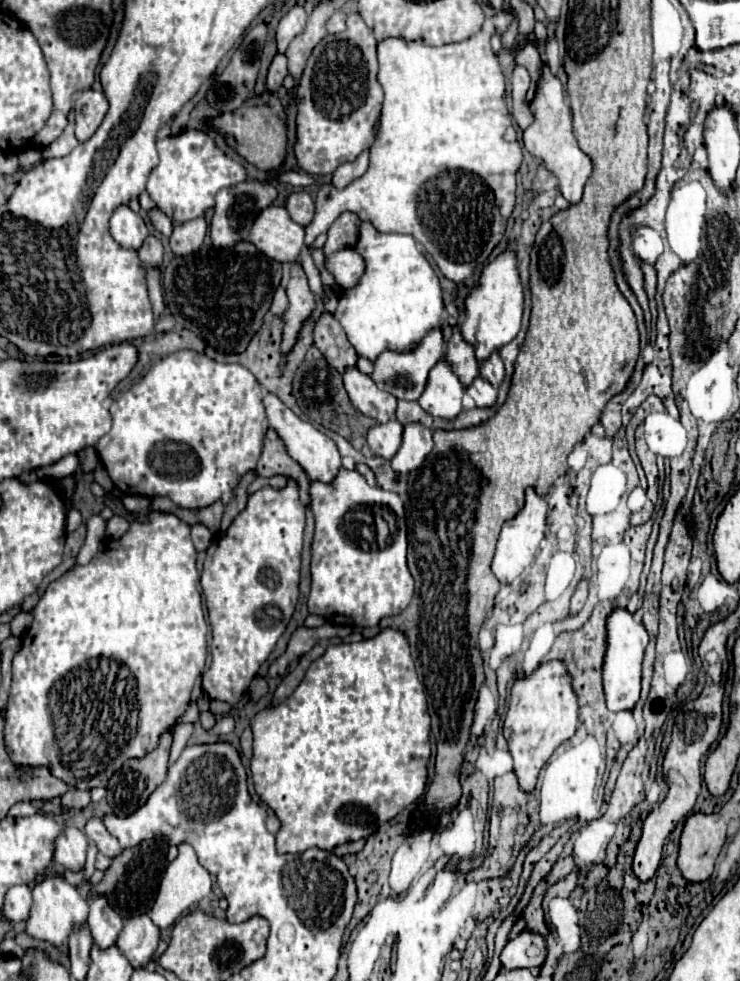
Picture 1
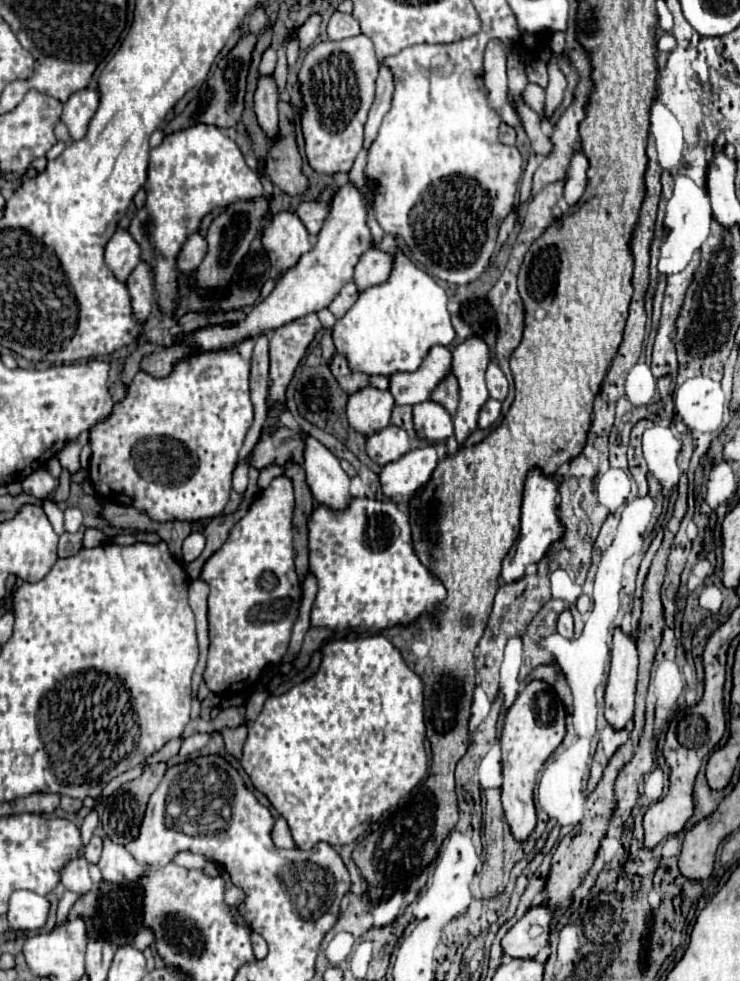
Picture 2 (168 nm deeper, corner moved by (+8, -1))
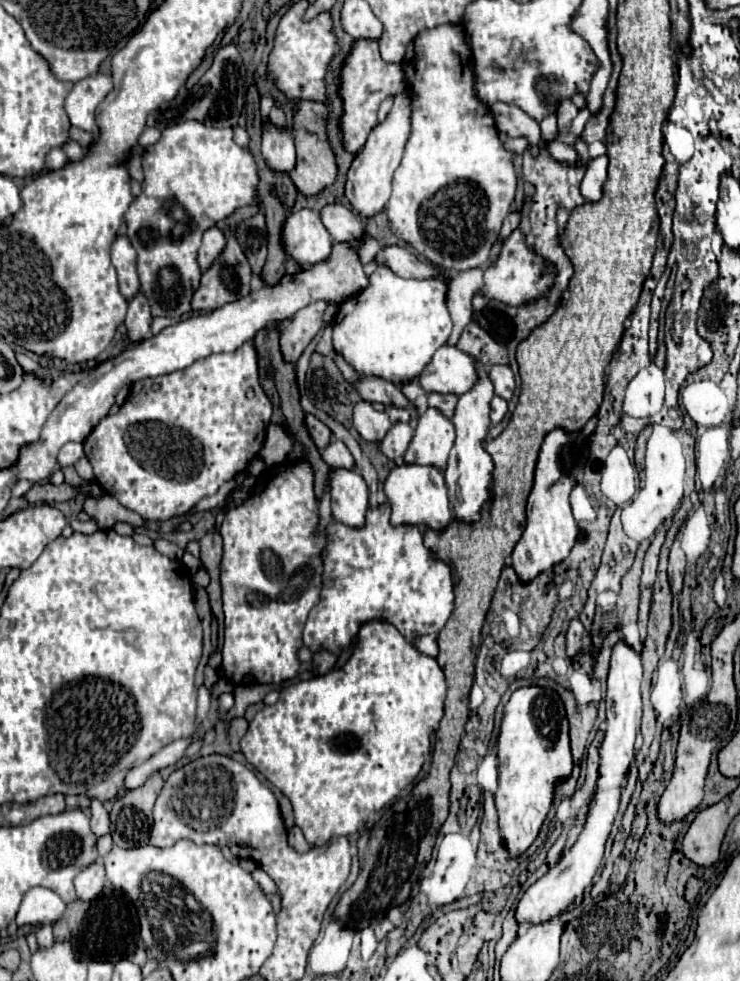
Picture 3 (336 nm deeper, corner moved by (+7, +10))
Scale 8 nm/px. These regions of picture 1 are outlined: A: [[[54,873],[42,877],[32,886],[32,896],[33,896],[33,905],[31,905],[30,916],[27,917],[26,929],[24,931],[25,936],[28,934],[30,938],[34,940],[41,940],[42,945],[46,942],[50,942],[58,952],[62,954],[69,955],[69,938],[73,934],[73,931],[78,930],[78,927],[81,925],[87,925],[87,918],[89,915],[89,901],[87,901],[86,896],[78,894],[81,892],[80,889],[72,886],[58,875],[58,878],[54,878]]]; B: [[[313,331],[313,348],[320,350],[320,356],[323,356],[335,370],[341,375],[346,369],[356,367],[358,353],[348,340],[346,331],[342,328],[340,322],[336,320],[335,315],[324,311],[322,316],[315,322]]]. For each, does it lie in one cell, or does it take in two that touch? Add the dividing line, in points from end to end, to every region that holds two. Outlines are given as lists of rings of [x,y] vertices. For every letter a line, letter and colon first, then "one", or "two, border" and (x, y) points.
A: one
B: one

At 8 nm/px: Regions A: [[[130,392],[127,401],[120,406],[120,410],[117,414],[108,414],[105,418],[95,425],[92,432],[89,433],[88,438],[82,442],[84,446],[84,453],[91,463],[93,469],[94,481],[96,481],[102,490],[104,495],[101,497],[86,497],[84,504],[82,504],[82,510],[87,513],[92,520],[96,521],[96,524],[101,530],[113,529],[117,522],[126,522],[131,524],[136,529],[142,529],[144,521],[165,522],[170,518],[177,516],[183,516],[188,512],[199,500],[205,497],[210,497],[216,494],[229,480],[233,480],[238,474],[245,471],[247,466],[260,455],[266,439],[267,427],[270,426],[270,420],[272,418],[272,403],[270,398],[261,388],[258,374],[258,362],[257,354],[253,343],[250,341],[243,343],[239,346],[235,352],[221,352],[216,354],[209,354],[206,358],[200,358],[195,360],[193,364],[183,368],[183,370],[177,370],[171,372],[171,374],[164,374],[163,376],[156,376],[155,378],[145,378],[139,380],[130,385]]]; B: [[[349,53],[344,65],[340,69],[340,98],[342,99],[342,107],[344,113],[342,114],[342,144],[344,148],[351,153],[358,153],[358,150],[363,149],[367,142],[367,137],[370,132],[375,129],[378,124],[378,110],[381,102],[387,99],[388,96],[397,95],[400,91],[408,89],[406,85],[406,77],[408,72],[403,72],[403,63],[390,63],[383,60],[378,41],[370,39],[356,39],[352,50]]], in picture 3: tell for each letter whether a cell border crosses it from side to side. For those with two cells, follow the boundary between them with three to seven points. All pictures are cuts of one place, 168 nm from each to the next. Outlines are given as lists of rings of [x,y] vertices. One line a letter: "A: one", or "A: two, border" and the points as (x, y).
A: two, border (104, 493), (109, 493), (122, 505), (132, 509), (143, 521)
B: one

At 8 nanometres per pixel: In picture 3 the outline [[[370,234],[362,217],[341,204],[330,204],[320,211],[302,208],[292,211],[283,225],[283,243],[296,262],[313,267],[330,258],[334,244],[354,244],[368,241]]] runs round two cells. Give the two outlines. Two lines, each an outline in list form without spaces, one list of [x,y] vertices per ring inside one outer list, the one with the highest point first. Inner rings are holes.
[[[330,204],[320,210],[323,224],[338,244],[364,243],[370,234],[362,217],[341,204]]]
[[[292,211],[283,225],[283,243],[296,262],[313,267],[327,261],[336,242],[322,222],[320,211]]]

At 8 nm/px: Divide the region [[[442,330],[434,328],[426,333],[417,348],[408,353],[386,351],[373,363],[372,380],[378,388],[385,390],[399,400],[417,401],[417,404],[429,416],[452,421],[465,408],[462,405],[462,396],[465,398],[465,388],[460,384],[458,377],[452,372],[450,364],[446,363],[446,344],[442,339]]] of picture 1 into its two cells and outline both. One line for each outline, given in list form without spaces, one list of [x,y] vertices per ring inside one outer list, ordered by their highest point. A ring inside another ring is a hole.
[[[434,328],[434,330],[426,333],[422,342],[412,352],[386,351],[380,354],[373,363],[374,371],[371,374],[371,378],[376,383],[376,386],[399,400],[417,401],[420,399],[424,389],[426,389],[430,371],[440,360],[445,359],[446,344],[442,336],[442,330]]]
[[[443,359],[430,371],[426,389],[417,400],[417,404],[429,416],[452,421],[465,408],[465,404],[462,405],[462,396],[466,396],[465,388],[452,372],[450,364]]]

